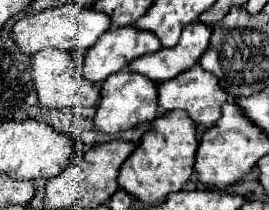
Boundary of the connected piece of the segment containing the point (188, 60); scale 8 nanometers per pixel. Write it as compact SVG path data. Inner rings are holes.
M193 21L191 25L187 25L187 29L183 29L181 39L175 47L159 49L157 53L137 57L129 65L129 69L153 79L155 83L163 83L191 69L207 49L209 37L211 37L211 25Z

